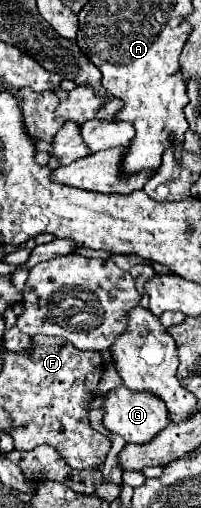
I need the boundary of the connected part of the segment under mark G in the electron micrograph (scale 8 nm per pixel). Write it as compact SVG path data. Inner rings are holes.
M124 385L106 393L106 399L104 399L102 407L106 409L106 415L104 415L106 429L112 431L112 433L120 433L126 443L144 445L144 443L152 441L152 437L156 437L170 423L168 409L164 407L164 401L156 399L156 395L128 391L128 387L124 387Z

